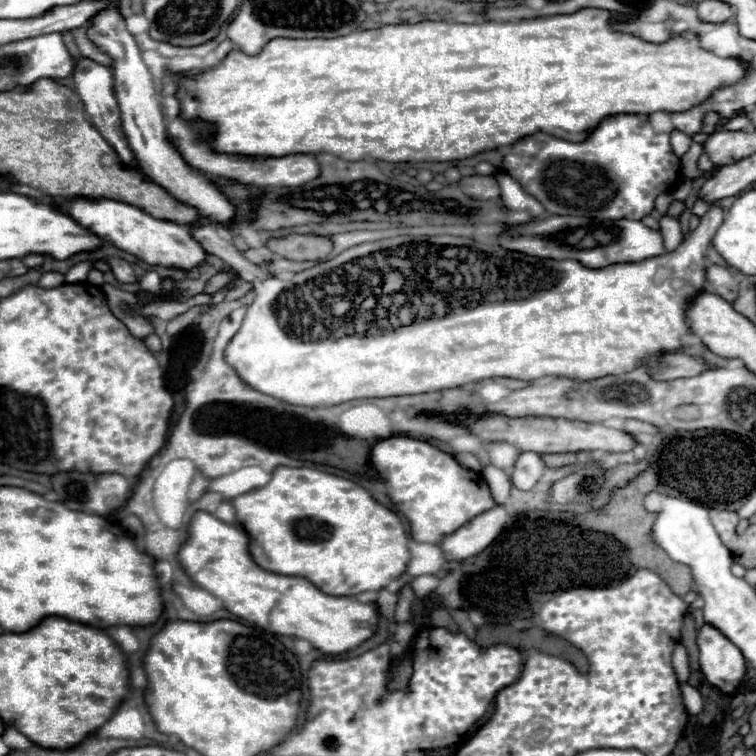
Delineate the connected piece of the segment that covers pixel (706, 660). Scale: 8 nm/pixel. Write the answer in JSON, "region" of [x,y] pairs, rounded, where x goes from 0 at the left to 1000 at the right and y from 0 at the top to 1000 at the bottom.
{"region":[[[931,825],[923,833],[926,884],[934,899],[958,918],[971,918],[987,897],[981,862],[950,833]]]}

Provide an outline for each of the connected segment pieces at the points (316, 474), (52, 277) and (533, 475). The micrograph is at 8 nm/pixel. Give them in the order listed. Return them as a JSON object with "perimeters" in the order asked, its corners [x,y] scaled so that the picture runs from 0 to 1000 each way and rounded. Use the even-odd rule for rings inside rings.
{"perimeters":[[[[368,616],[349,646],[320,653],[307,667],[315,690],[331,709],[331,730],[341,749],[402,762],[429,786],[471,788],[484,780],[505,780],[540,754],[542,712],[526,680],[452,630],[405,616]]],[[[62,360],[58,361],[54,368],[54,378],[71,381],[86,374],[86,365],[77,360]]],[[[693,598],[677,622],[677,638],[688,648],[701,648],[717,630],[717,622],[720,611],[714,608],[714,603],[706,598]]]]}

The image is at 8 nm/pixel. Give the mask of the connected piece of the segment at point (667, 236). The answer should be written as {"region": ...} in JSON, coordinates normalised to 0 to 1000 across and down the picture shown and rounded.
{"region":[[[876,286],[873,288],[873,303],[878,315],[880,333],[888,333],[905,319],[899,296],[894,288]]]}

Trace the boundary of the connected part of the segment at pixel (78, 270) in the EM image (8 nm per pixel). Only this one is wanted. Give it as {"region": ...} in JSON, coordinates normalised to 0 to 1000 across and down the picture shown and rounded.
{"region":[[[106,347],[106,349],[101,349],[90,362],[87,362],[87,373],[95,373],[95,376],[101,376],[101,373],[114,373],[114,365],[116,365],[116,357],[119,357],[119,347]]]}

